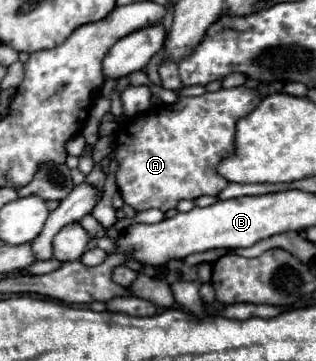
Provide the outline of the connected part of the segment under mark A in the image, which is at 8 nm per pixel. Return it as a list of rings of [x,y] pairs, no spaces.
[[[245,85],[233,89],[219,89],[215,93],[203,93],[199,97],[183,97],[173,105],[157,105],[147,113],[141,113],[133,119],[125,119],[115,133],[115,149],[103,159],[103,171],[109,173],[109,163],[117,161],[115,181],[123,201],[135,211],[143,209],[173,209],[181,199],[197,199],[201,195],[219,195],[229,181],[217,173],[217,165],[233,155],[235,151],[235,125],[241,117],[249,115],[261,97],[257,89],[249,89]]]

